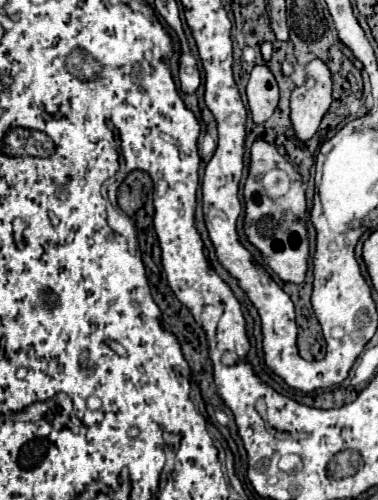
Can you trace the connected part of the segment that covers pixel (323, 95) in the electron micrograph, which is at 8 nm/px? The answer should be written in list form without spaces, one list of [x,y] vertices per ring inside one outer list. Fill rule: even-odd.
[[[322,60],[308,64],[310,84],[302,86],[290,98],[290,120],[300,140],[310,140],[332,104],[332,74]]]

